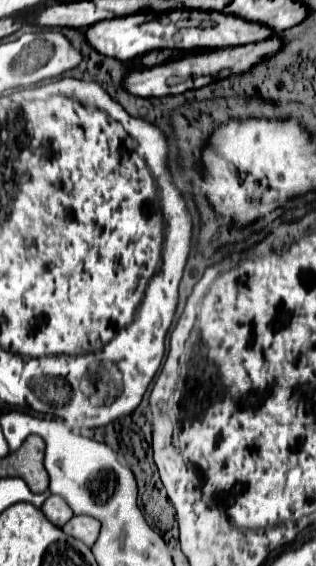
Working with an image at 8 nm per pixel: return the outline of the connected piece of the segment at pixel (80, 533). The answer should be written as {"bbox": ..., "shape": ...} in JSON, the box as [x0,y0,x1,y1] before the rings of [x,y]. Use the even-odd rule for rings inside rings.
{"bbox":[62,516,100,546],"shape":[[[72,516],[64,526],[62,530],[72,536],[72,538],[78,538],[82,540],[86,546],[92,546],[98,538],[98,532],[100,532],[100,522],[96,518],[90,518],[90,516]]]}

